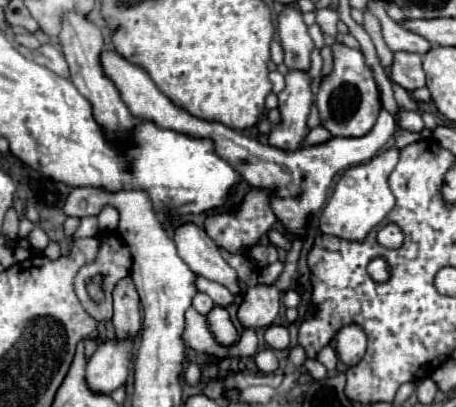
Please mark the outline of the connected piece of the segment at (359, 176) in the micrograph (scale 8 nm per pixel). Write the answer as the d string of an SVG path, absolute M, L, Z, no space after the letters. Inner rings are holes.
M389 148L373 156L371 160L345 170L345 174L335 186L333 196L329 198L327 206L321 212L321 232L337 236L347 242L363 242L369 230L375 224L379 224L387 216L387 212L395 206L395 196L389 190L387 176L393 172L397 160L399 160L399 150Z

